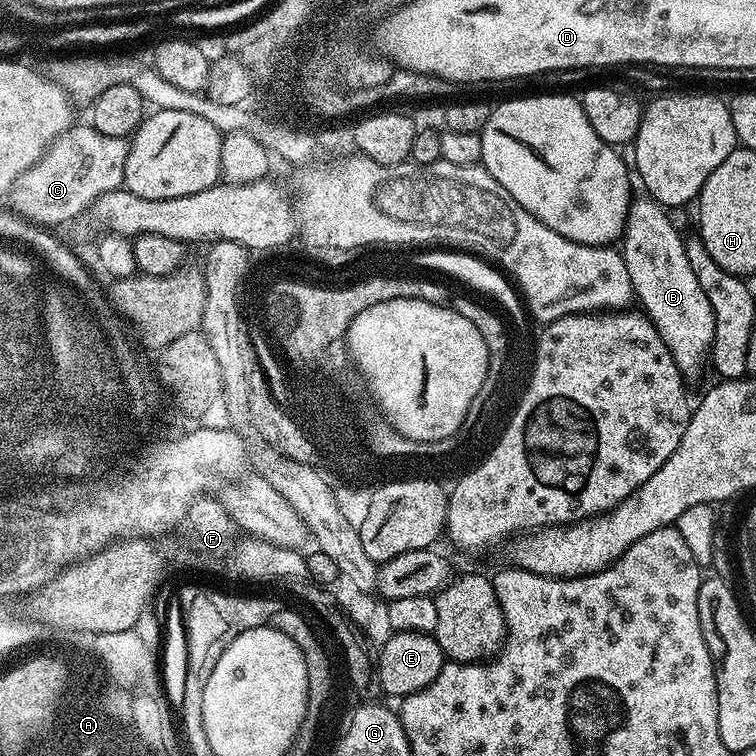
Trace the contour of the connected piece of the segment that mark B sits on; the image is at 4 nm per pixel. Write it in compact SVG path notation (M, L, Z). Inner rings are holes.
M640 194L638 198L636 196L628 205L622 251L635 299L638 304L640 300L641 306L644 307L641 308L643 313L658 330L662 342L666 342L666 350L670 350L680 373L691 378L696 368L706 364L706 357L709 355L714 338L714 310L710 310L710 298L706 298L706 293L702 291L702 285L698 283L698 277L690 266L690 258L686 258L685 237L680 237L679 230L672 225L672 220L667 215L671 216L664 205L653 200L651 196L647 194Z

